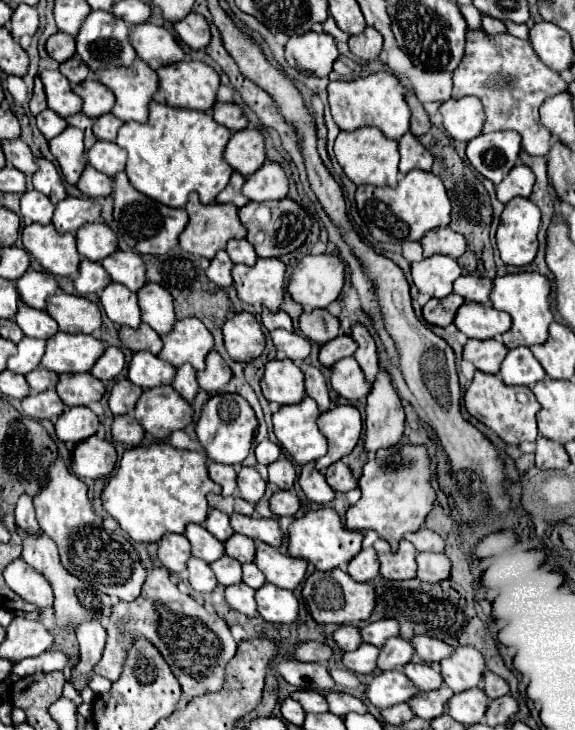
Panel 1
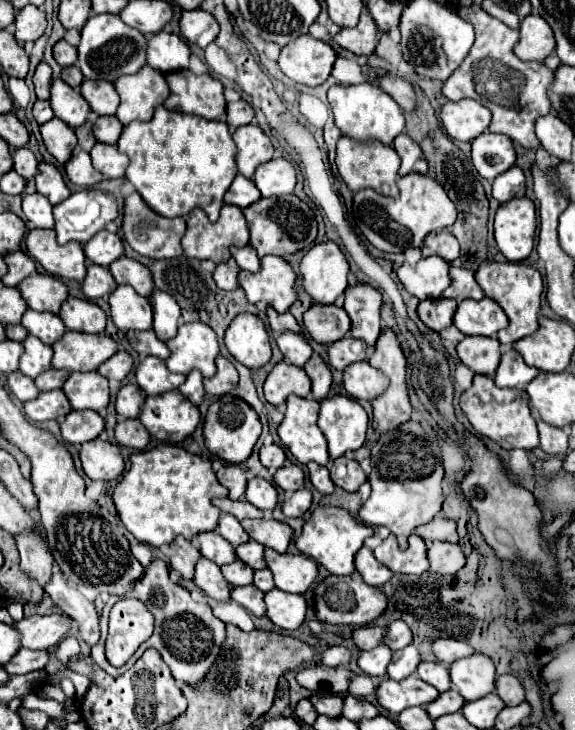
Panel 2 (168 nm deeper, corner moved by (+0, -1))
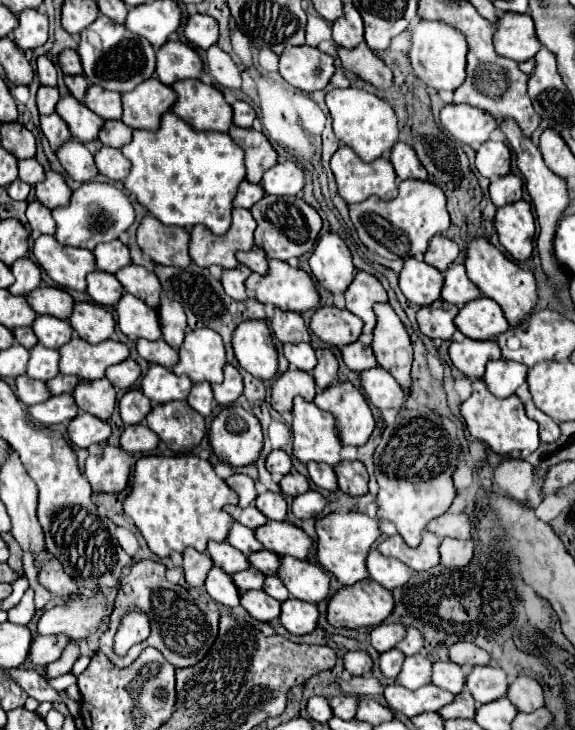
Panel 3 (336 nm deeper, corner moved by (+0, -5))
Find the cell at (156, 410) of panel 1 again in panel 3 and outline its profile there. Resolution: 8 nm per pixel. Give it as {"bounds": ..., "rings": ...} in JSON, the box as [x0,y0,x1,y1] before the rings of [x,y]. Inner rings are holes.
{"bounds":[146,401,206,453],"rings":[[[186,401],[154,405],[146,423],[174,453],[190,453],[206,433],[204,417]]]}

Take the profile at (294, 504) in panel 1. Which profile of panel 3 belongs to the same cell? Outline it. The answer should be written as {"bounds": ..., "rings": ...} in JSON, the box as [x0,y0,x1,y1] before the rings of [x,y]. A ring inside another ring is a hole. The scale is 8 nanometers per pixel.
{"bounds":[292,491,326,519],"rings":[[[306,491],[304,495],[294,497],[292,501],[292,513],[298,519],[310,519],[316,517],[326,505],[326,499],[318,491]]]}

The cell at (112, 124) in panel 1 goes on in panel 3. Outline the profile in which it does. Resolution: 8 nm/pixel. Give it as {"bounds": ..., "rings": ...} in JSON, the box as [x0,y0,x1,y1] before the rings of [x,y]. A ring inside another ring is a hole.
{"bounds":[100,121,132,149],"rings":[[[106,121],[104,127],[100,129],[100,141],[108,147],[120,149],[132,139],[132,129],[124,125],[122,121]]]}

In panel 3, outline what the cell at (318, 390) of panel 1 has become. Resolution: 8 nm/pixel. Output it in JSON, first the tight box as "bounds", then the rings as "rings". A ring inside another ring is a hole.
{"bounds":[312,349,338,389],"rings":[[[316,349],[316,357],[318,357],[318,365],[314,367],[312,375],[316,379],[318,389],[328,389],[336,381],[338,361],[330,349]]]}

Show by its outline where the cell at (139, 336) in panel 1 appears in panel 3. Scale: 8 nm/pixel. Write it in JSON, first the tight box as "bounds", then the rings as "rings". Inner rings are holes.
{"bounds":[136,339,178,367],"rings":[[[138,339],[136,349],[138,349],[138,355],[142,359],[146,359],[148,363],[158,363],[158,365],[164,365],[164,367],[172,367],[178,361],[178,351],[172,349],[170,345],[166,345],[164,339],[158,339],[158,341]]]}

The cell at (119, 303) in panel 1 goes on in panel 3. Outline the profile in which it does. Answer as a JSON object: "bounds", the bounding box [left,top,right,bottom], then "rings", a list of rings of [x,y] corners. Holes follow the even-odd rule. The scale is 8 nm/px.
{"bounds":[114,293,162,341],"rings":[[[124,293],[114,309],[118,315],[118,327],[128,339],[132,339],[132,341],[136,341],[140,337],[144,337],[148,341],[160,339],[162,331],[160,331],[156,309],[148,307],[138,297]]]}

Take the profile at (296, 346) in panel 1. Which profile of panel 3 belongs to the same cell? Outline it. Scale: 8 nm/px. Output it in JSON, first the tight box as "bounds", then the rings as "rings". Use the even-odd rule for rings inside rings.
{"bounds":[284,343,316,373],"rings":[[[284,343],[284,357],[296,369],[310,373],[316,367],[316,355],[310,343]]]}

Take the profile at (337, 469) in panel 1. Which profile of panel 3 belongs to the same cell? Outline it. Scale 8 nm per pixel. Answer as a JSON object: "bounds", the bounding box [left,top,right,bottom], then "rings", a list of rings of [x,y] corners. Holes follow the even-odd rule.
{"bounds":[334,461,368,497],"rings":[[[340,461],[334,467],[334,473],[338,477],[338,487],[352,497],[366,495],[368,493],[368,471],[360,461]]]}

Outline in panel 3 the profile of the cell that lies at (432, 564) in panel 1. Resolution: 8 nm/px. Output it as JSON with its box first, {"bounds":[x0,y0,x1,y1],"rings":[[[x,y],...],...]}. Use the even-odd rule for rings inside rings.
{"bounds":[440,537,472,569],"rings":[[[446,537],[440,545],[440,557],[442,565],[448,569],[460,569],[466,567],[468,561],[472,559],[472,541],[460,541],[460,539],[450,539]]]}

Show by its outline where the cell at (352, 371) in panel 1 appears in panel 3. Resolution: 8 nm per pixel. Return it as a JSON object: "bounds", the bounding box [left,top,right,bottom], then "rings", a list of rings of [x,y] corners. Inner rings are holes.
{"bounds":[360,367,406,409],"rings":[[[372,367],[362,371],[360,379],[368,401],[378,409],[400,409],[404,405],[406,393],[400,391],[400,385],[386,369]]]}

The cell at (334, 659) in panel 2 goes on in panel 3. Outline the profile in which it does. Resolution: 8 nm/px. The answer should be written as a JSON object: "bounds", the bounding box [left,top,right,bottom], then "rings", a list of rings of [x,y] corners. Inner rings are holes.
{"bounds":[342,651,372,675],"rings":[[[362,651],[346,653],[342,661],[344,661],[344,669],[350,675],[366,675],[372,669],[372,659],[368,657],[368,653],[362,653]]]}

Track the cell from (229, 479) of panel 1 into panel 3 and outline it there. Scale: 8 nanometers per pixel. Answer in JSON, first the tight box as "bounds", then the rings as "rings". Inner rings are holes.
{"bounds":[226,473,258,507],"rings":[[[234,473],[232,477],[226,479],[226,485],[238,493],[238,497],[240,497],[240,503],[238,505],[240,507],[248,507],[256,499],[256,495],[258,495],[256,489],[254,489],[254,481],[248,475]]]}

